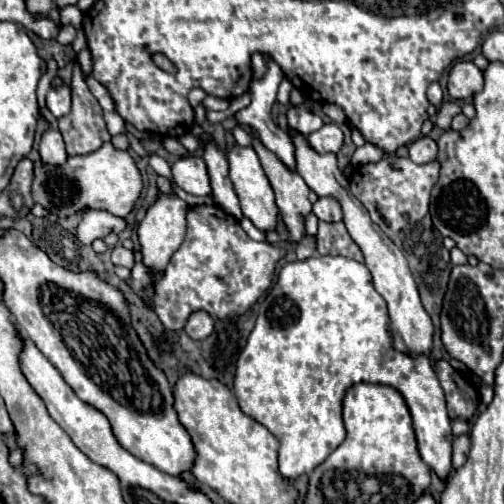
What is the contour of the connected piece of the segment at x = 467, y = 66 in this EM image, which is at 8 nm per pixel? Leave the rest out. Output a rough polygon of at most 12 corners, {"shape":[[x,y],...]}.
{"shape":[[458,61],[448,75],[448,93],[468,99],[484,87],[472,61]]}

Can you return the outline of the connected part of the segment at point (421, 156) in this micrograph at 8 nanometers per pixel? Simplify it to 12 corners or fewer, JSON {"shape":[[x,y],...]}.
{"shape":[[420,137],[410,145],[414,163],[436,159],[438,145],[430,137]]}

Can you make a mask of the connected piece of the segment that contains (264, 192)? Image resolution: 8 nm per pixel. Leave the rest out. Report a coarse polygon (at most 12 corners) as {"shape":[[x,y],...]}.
{"shape":[[252,147],[224,151],[244,217],[276,225],[278,207]]}

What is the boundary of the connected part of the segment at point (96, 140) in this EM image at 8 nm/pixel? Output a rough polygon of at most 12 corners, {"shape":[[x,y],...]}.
{"shape":[[77,61],[72,111],[58,119],[68,155],[110,141],[100,103]]}

